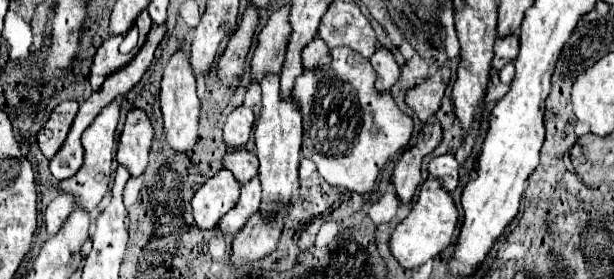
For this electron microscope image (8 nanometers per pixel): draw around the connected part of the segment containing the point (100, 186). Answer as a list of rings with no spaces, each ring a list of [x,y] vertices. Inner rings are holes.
[[[114,100],[110,102],[110,106],[106,106],[98,116],[96,120],[90,124],[90,128],[86,128],[86,132],[82,134],[82,146],[84,146],[84,164],[82,168],[78,170],[76,176],[72,176],[70,180],[64,180],[60,182],[60,188],[64,192],[70,192],[74,194],[78,200],[80,200],[80,206],[86,208],[88,212],[92,208],[96,208],[104,194],[108,192],[108,184],[110,184],[110,172],[112,172],[112,160],[114,160],[114,150],[116,150],[116,126],[118,126],[118,120],[120,120],[120,102]]]

